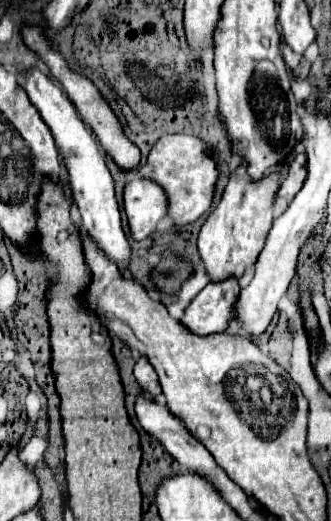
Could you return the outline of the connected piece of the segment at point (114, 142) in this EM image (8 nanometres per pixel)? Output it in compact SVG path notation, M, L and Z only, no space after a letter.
M24 28L24 30L22 30L22 36L24 36L24 42L48 64L48 68L50 68L50 72L56 76L56 80L62 82L66 94L70 96L70 100L72 100L74 106L78 108L82 120L84 120L86 124L90 124L90 128L92 128L94 134L98 136L98 142L100 142L102 148L112 156L112 160L114 160L118 166L122 166L124 170L130 170L130 168L138 166L138 162L140 162L140 150L122 134L120 122L118 122L116 116L112 114L110 106L108 106L106 102L102 102L102 96L100 96L100 92L96 90L96 86L94 86L90 80L86 80L84 76L80 76L80 74L76 74L76 72L72 72L72 70L68 68L68 64L64 62L64 58L62 58L62 56L50 46L50 42L44 38L44 34L42 34L40 28Z

